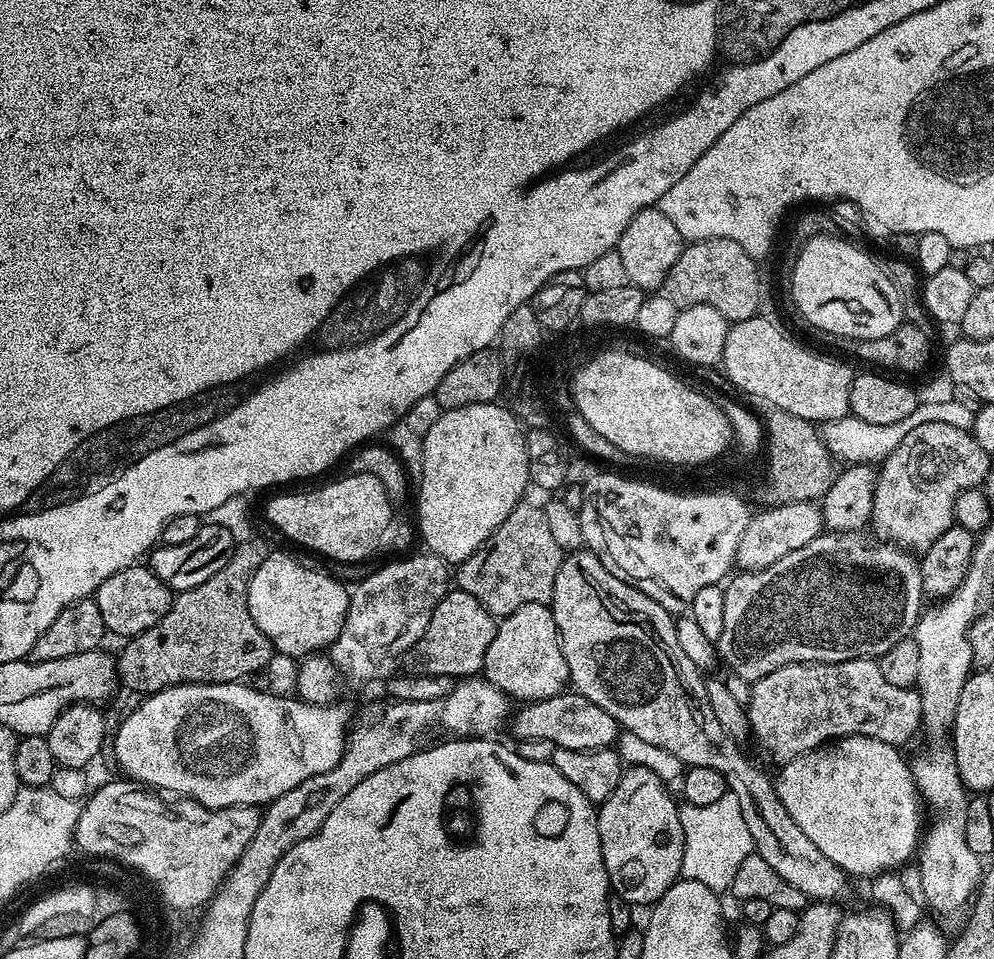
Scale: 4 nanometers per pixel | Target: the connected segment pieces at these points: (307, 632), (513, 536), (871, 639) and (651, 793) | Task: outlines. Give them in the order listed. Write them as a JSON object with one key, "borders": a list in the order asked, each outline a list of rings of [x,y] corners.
{"borders":[[[[276,550],[269,551],[266,562],[258,566],[248,591],[250,614],[279,655],[281,652],[295,658],[311,656],[338,638],[347,617],[350,592],[335,576],[324,572],[307,568],[302,561]]],[[[528,503],[516,504],[514,510],[506,514],[506,522],[502,522],[491,538],[454,572],[455,587],[478,598],[485,610],[497,618],[514,614],[518,606],[548,604],[552,599],[554,578],[558,578],[560,563],[566,555],[558,542],[554,542],[543,507],[539,503]]],[[[854,532],[836,535],[821,534],[810,542],[806,542],[806,546],[802,546],[802,550],[794,550],[791,554],[786,554],[786,558],[778,558],[778,562],[774,562],[774,566],[763,568],[757,572],[741,571],[739,574],[736,574],[740,576],[733,575],[727,581],[724,588],[726,611],[724,611],[722,638],[715,641],[715,646],[719,659],[722,658],[728,663],[728,668],[734,675],[741,676],[742,679],[748,680],[747,682],[755,682],[761,680],[766,674],[770,674],[787,664],[841,664],[847,660],[879,658],[883,652],[890,650],[890,646],[894,646],[894,642],[913,635],[916,621],[922,615],[920,600],[922,601],[925,597],[922,586],[922,574],[920,573],[921,561],[913,553],[892,542],[876,544],[873,548],[868,548],[867,542],[862,537],[863,535]]],[[[629,767],[618,782],[614,794],[599,805],[596,825],[602,846],[602,858],[608,871],[611,891],[627,904],[651,906],[670,890],[670,886],[681,879],[680,867],[684,853],[684,831],[680,808],[674,797],[668,793],[669,785],[660,780],[653,770]]]]}

